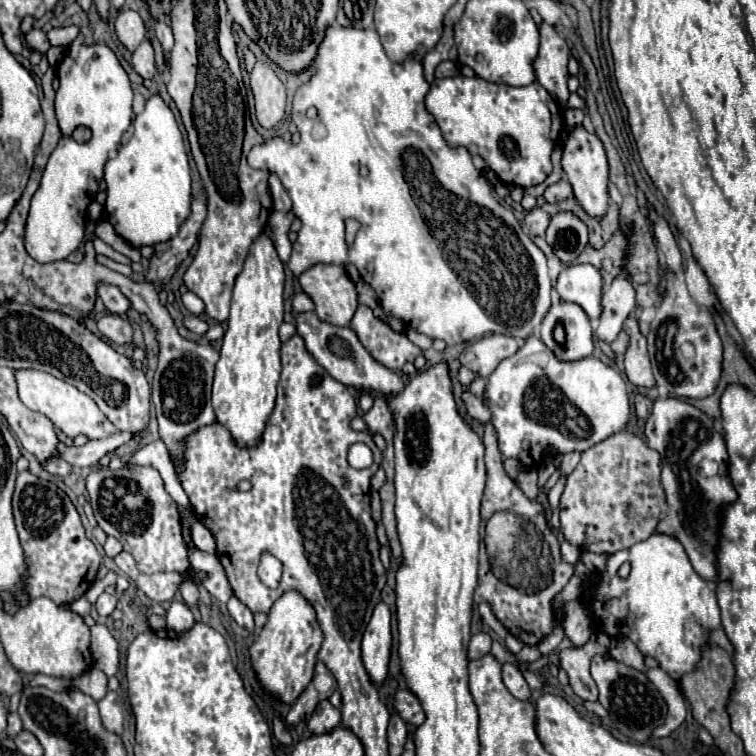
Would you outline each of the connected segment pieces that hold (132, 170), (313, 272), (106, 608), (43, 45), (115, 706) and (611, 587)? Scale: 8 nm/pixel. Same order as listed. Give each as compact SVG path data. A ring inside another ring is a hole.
M151 96L147 100L145 110L135 118L133 126L135 132L131 140L105 164L105 210L109 212L107 216L115 226L115 232L135 248L141 248L177 236L179 226L191 212L191 174L183 136L173 112L161 96Z
M313 264L299 274L299 286L313 300L315 314L323 322L349 326L357 310L357 292L343 266Z
M103 592L103 594L97 598L97 602L95 602L95 606L97 606L97 612L99 612L101 616L107 616L107 614L111 614L111 612L115 610L115 604L117 604L117 596L113 596L113 594L107 594L107 592Z
M31 28L31 30L25 34L25 42L27 42L29 48L33 48L33 50L37 50L37 52L41 52L41 54L45 54L45 52L51 48L45 32L43 32L43 30L37 30L37 28Z
M107 694L103 700L99 700L99 714L101 714L103 726L109 732L115 732L119 736L123 734L123 712L121 712L117 694Z
M653 534L627 550L611 554L605 570L595 576L595 588L585 590L583 598L589 602L597 632L609 638L629 638L643 656L655 658L659 668L675 680L697 668L711 632L721 626L713 586L693 570L681 542L667 534ZM623 562L631 564L627 580L617 576Z

